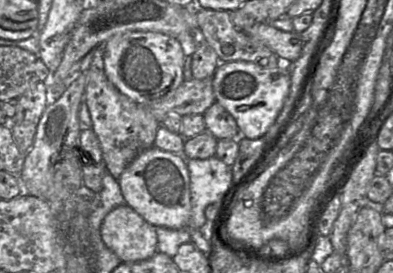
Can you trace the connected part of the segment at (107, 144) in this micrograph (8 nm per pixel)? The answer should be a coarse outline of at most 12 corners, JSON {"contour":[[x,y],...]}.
{"contour":[[103,47],[85,100],[106,171],[116,180],[154,147],[161,123],[121,93]]}

